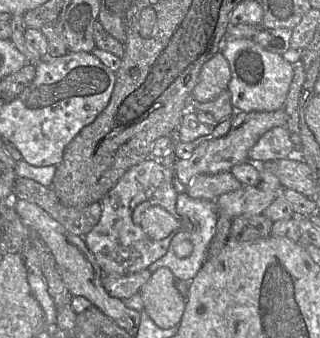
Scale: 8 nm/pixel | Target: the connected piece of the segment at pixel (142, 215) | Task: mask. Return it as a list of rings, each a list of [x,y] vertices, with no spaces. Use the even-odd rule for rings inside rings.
[[[149,202],[139,204],[132,213],[132,219],[153,240],[164,239],[173,231],[180,229],[179,220],[163,207]]]

